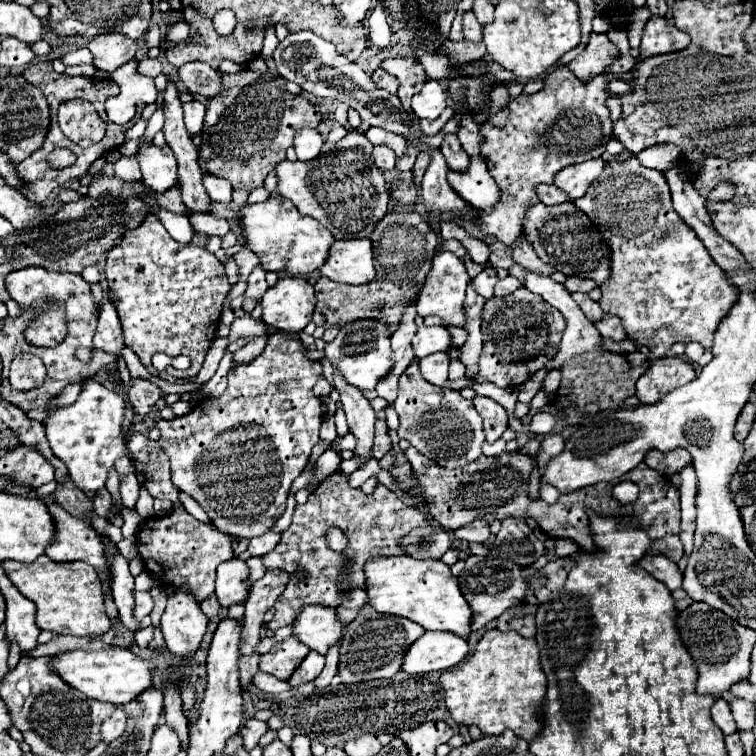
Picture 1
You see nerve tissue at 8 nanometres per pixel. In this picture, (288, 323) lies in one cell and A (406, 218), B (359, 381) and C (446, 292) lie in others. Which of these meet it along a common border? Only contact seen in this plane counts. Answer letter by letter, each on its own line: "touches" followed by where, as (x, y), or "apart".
A: touches (315, 303)
B: apart
C: apart

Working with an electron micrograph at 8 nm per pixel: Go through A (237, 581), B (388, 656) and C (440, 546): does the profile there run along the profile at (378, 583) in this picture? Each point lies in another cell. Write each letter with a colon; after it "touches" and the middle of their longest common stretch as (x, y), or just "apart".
A: apart
B: touches (397, 616)
C: touches (419, 559)

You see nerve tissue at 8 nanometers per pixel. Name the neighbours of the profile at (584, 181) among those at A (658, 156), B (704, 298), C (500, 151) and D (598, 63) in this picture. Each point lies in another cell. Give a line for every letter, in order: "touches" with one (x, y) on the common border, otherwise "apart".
A: apart
B: touches (591, 183)
C: touches (574, 164)
D: apart

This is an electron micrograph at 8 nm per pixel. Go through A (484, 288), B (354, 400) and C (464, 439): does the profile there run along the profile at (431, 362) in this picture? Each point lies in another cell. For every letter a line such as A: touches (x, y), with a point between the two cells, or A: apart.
A: apart
B: apart
C: touches (424, 378)

